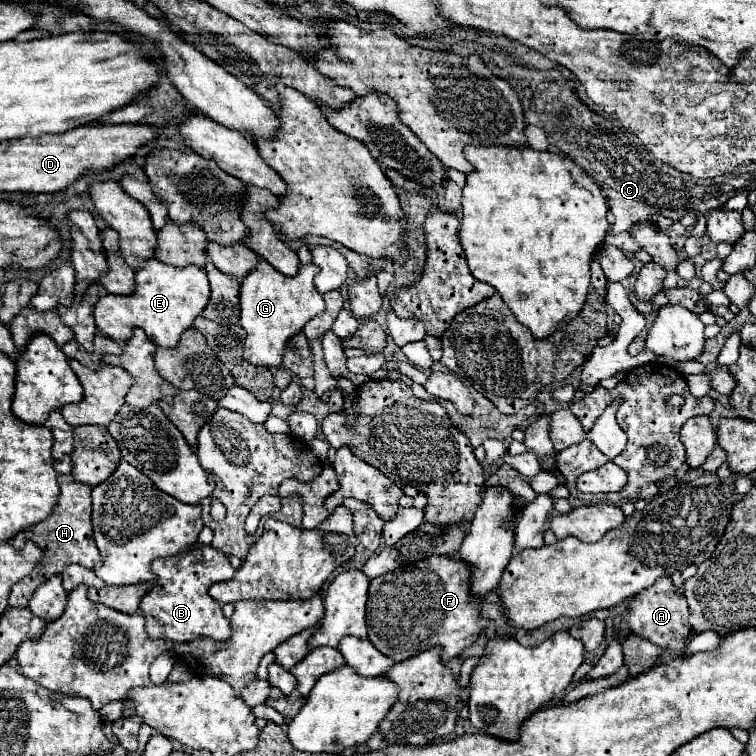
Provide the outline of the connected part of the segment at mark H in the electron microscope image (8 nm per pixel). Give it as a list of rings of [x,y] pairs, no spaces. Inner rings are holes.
[[[69,456],[55,460],[53,468],[57,472],[57,482],[61,488],[55,510],[49,514],[47,520],[31,526],[29,530],[17,532],[9,542],[15,548],[23,548],[25,540],[33,540],[43,550],[43,558],[33,568],[33,572],[29,576],[25,576],[23,580],[19,580],[17,584],[13,584],[13,588],[9,592],[9,606],[27,606],[27,600],[31,598],[35,588],[41,586],[43,582],[47,582],[53,574],[61,574],[67,564],[75,562],[75,564],[83,564],[87,568],[93,568],[95,564],[101,562],[101,554],[97,550],[97,544],[93,540],[93,530],[91,530],[91,488],[87,484],[73,480]]]

